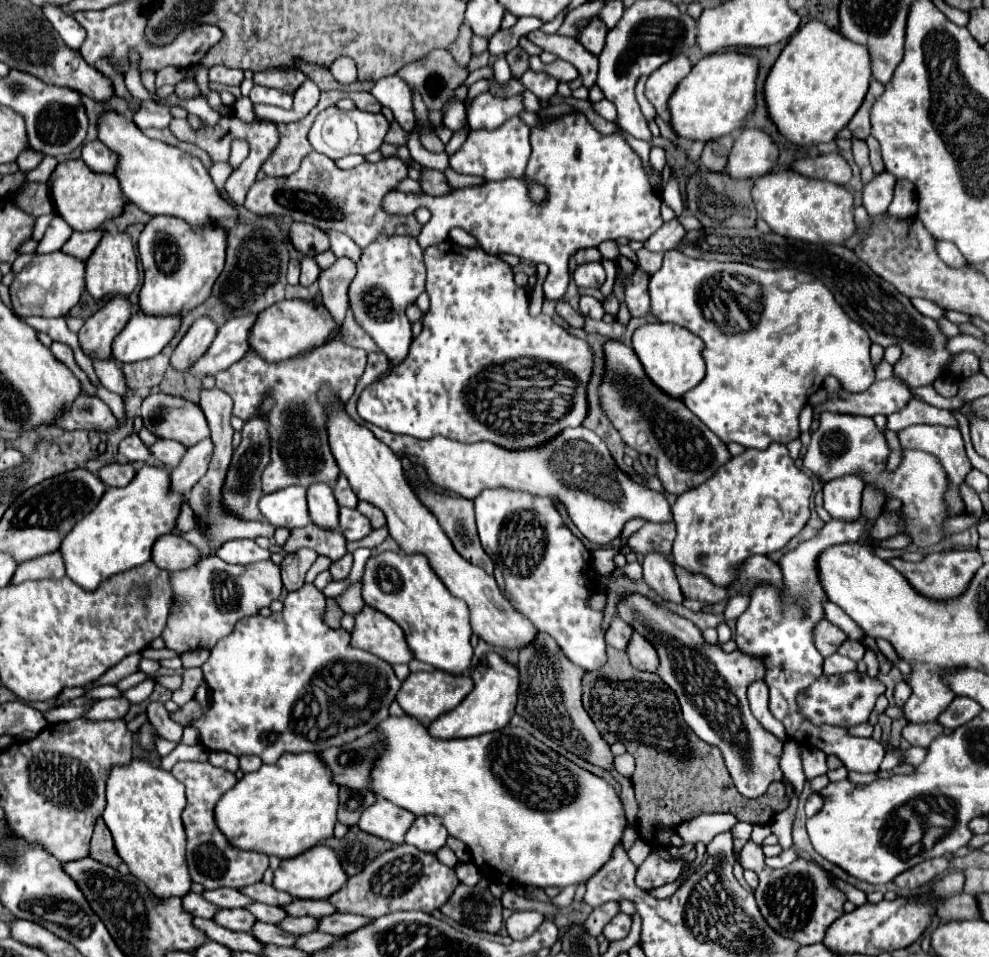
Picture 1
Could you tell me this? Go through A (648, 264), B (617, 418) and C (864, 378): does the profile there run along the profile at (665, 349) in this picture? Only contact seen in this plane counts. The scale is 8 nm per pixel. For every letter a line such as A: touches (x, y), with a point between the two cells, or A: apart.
A: apart
B: touches (648, 375)
C: touches (702, 349)

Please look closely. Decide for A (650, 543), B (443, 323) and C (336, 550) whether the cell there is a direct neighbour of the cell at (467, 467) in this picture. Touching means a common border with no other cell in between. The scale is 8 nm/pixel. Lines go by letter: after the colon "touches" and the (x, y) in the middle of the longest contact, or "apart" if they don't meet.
A: touches (659, 523)
B: touches (470, 442)
C: apart

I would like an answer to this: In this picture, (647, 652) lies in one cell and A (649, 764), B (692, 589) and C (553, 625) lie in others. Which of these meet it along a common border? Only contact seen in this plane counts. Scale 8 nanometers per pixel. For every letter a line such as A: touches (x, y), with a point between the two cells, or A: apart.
A: touches (635, 666)
B: apart
C: apart

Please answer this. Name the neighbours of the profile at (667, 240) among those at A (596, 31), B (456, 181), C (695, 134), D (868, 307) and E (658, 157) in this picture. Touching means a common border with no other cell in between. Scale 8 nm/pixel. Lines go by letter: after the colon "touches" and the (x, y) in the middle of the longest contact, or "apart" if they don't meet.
A: apart
B: apart
C: apart
D: touches (684, 239)
E: apart

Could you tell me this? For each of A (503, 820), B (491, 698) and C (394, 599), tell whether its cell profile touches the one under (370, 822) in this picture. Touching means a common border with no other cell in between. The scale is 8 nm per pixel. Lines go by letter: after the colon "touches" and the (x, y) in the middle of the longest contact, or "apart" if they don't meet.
A: touches (398, 805)
B: apart
C: apart

